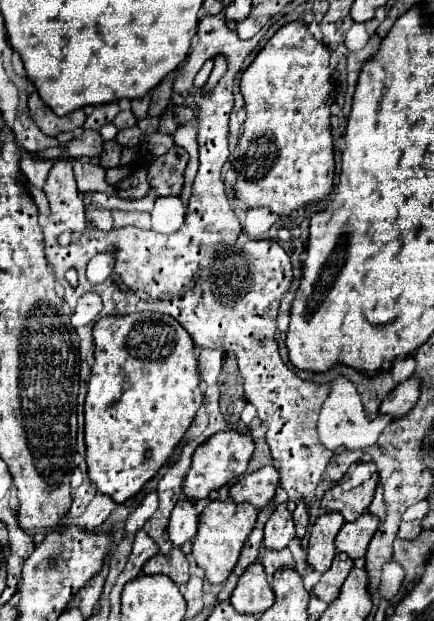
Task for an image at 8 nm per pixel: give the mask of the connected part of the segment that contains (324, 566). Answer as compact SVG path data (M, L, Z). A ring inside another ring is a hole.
M328 512L328 514L322 514L312 526L310 542L308 542L308 564L320 574L330 568L336 556L334 538L342 528L342 524L344 524L344 518L338 512Z

